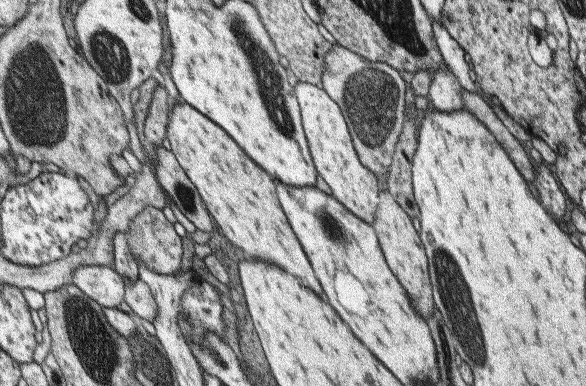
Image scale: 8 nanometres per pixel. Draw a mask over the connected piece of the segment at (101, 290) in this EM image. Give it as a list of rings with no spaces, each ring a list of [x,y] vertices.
[[[109,265],[78,267],[73,272],[72,284],[105,308],[118,308],[125,301],[125,279]]]

